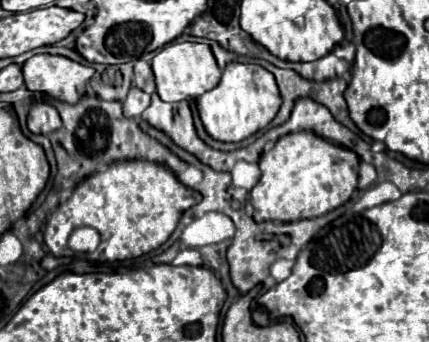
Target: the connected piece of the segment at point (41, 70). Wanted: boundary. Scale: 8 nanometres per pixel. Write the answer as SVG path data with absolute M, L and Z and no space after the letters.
M34 55L22 65L22 73L30 91L76 103L84 95L84 85L94 75L94 69L60 55Z

